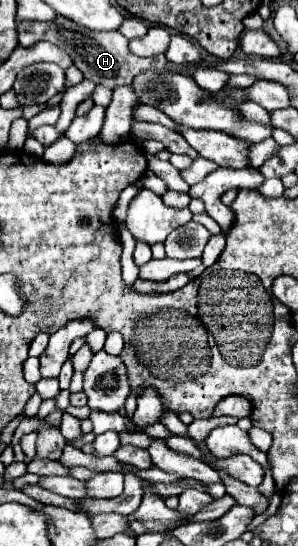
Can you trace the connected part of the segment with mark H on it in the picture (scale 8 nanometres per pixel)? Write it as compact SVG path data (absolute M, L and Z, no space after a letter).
M63 18L57 22L19 22L17 32L19 32L21 46L31 46L39 40L49 40L49 42L61 46L73 58L73 64L83 72L85 80L91 80L91 82L107 86L107 88L127 86L133 82L135 74L143 72L143 70L167 70L165 54L157 54L151 58L133 56L127 50L127 38L123 38L123 34L87 30L85 26L77 26L75 22L71 22L69 18Z

